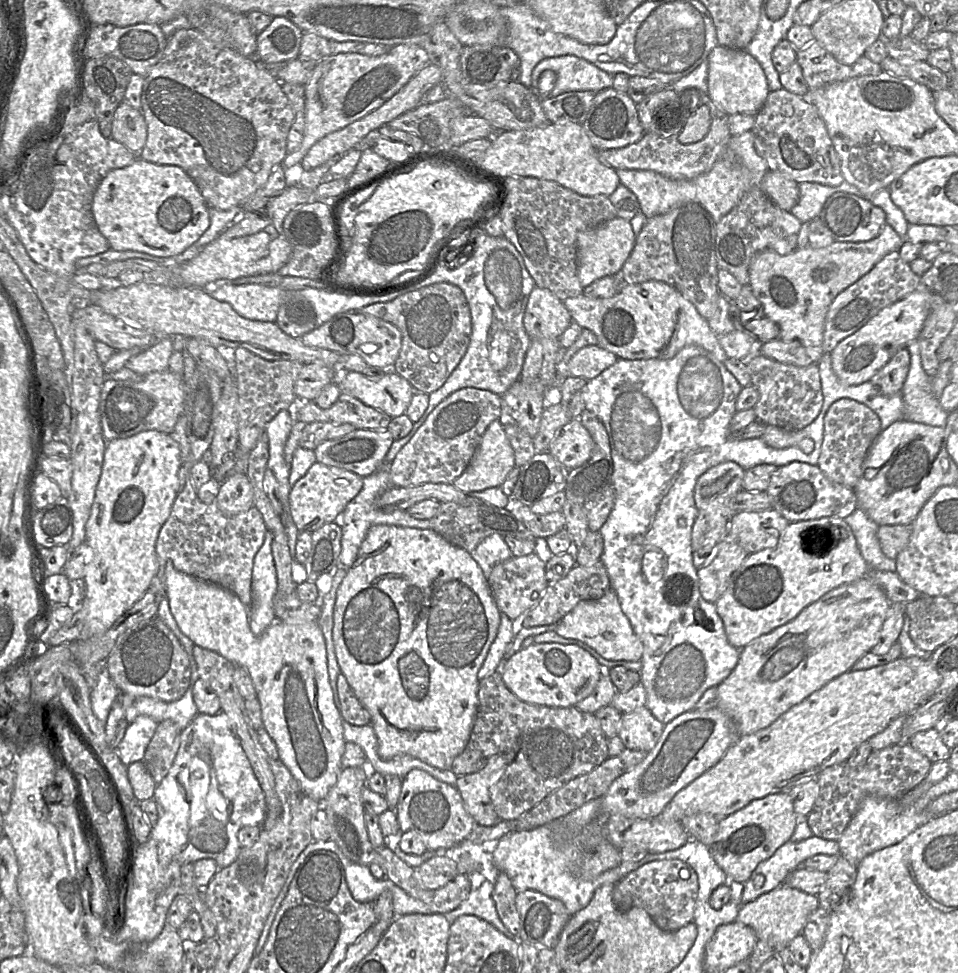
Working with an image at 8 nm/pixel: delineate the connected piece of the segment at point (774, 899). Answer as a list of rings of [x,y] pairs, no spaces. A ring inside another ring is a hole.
[[[783,884],[762,894],[756,900],[743,904],[736,920],[753,928],[758,939],[767,941],[778,954],[783,948],[789,947],[796,936],[803,934],[809,916],[819,906],[820,900],[817,895],[811,895]]]

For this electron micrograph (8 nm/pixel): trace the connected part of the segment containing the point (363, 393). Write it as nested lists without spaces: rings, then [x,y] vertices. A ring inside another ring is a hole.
[[[336,370],[336,383],[341,392],[347,393],[367,406],[378,409],[391,418],[406,413],[415,390],[411,384],[387,370],[381,377],[366,377],[355,371]]]

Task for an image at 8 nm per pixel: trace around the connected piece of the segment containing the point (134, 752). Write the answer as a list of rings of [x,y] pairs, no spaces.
[[[139,715],[126,729],[123,739],[114,752],[126,765],[142,762],[146,748],[158,724],[146,715]]]

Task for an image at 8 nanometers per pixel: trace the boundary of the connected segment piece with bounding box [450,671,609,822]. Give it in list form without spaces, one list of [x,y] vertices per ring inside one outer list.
[[[495,671],[479,681],[478,707],[471,734],[450,770],[457,777],[473,774],[494,756],[513,755],[512,762],[489,791],[499,819],[515,822],[554,791],[600,766],[609,757],[608,740],[595,715],[576,707],[526,703],[507,688],[501,672]]]

